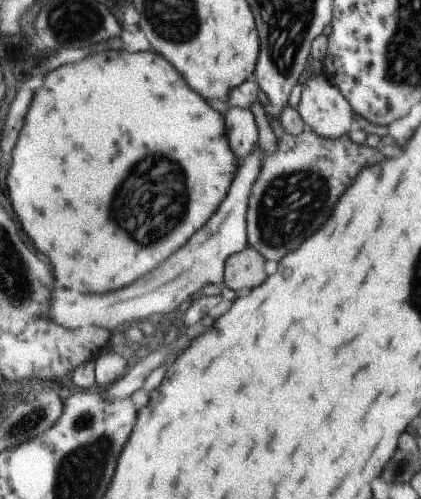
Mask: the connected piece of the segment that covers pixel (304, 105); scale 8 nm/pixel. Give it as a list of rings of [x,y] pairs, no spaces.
[[[323,74],[308,78],[301,87],[296,111],[305,128],[327,138],[337,138],[352,130],[350,104]]]

